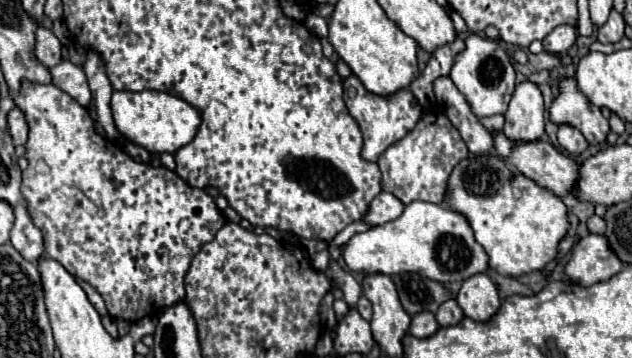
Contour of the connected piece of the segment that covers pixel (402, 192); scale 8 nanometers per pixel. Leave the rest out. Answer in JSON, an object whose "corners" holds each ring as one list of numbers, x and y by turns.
{"corners":[[438,106,426,110,416,128,380,156,378,168,382,172,382,190,394,194,402,204,410,204,414,200,442,204,446,194,446,180,454,164,458,164,458,160,466,156,468,148,460,138,460,132,442,112,442,108]]}

